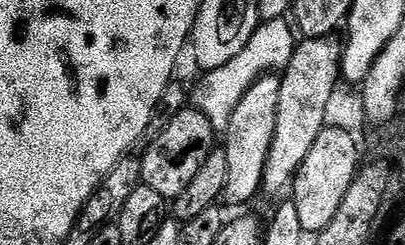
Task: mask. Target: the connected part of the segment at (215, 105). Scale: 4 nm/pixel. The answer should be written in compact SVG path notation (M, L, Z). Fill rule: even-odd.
M286 19L265 21L255 31L248 41L248 45L228 65L220 65L220 69L207 71L201 76L198 88L194 91L194 99L197 110L208 117L208 121L214 126L215 132L224 133L230 127L230 121L234 118L234 110L248 93L248 89L257 79L273 72L275 69L284 69L290 64L296 46L296 31Z

